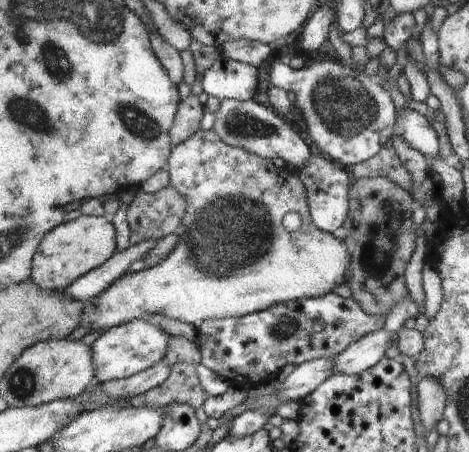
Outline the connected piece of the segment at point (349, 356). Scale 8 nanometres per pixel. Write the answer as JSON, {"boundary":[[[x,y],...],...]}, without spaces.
{"boundary":[[[382,328],[381,330],[376,330],[376,332],[372,332],[372,334],[368,334],[352,342],[344,352],[334,358],[332,370],[334,370],[336,374],[344,374],[347,376],[362,374],[362,372],[365,372],[368,368],[372,368],[372,366],[378,364],[378,362],[385,357],[385,352],[391,347],[394,336],[395,335],[390,334],[388,330]]]}

